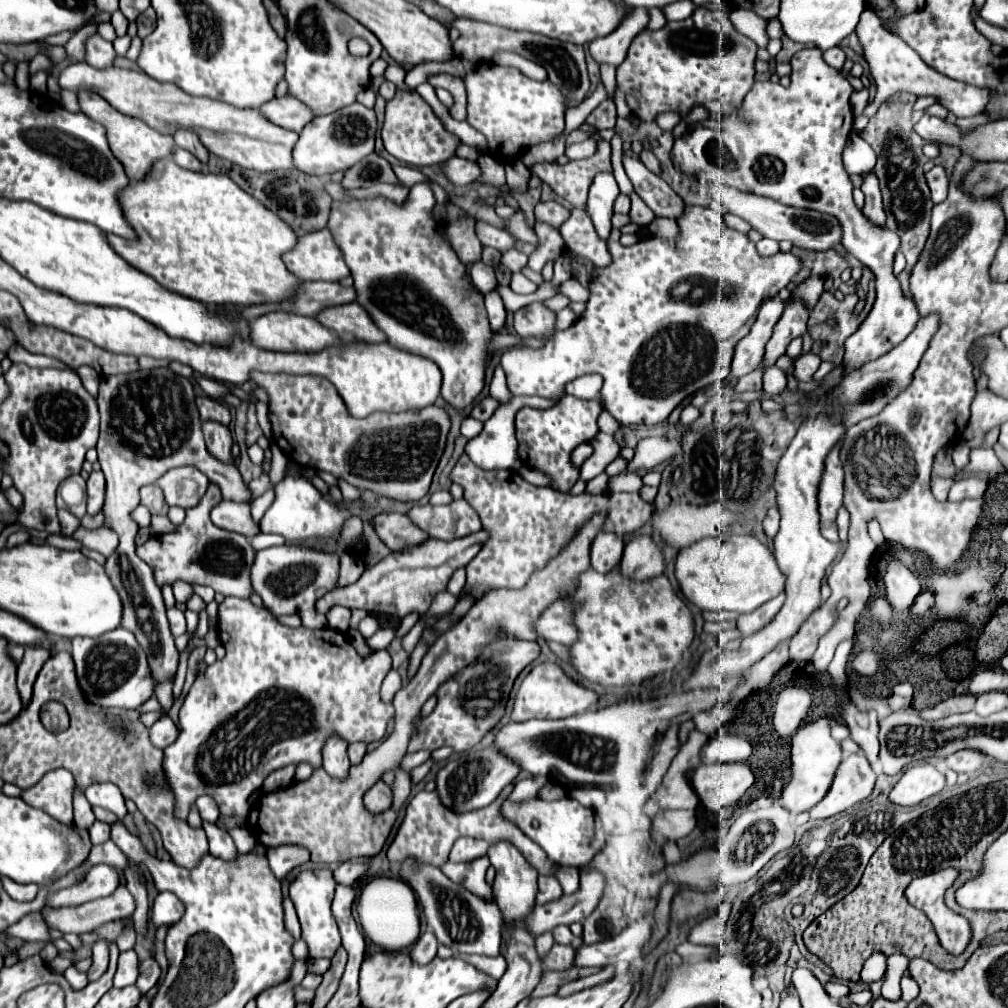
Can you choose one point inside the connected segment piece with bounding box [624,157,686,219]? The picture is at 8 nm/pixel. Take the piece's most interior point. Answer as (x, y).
(657, 194)

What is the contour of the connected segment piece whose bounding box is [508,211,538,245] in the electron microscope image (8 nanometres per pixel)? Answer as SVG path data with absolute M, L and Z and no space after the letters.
M522 211L516 213L516 217L508 219L508 229L510 229L510 233L512 233L516 239L520 239L520 241L524 241L524 243L532 243L532 245L536 245L536 241L538 241L534 229L530 229L530 227L526 225Z

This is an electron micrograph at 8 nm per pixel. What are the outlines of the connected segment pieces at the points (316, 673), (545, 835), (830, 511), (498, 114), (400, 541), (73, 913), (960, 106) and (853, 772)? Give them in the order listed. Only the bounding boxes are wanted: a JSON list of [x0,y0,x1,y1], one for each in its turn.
[[164,597,392,817],[500,797,602,867],[818,445,844,541],[464,61,564,163],[370,513,428,551],[42,887,134,933],[856,7,990,117],[810,753,876,821]]

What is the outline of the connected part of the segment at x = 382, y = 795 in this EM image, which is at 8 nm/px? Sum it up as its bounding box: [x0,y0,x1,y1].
[364,781,392,813]

